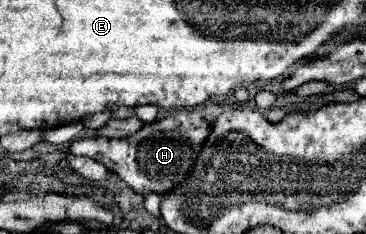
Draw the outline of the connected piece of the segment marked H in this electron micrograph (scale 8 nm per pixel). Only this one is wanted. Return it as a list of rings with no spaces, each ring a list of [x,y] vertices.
[[[180,110],[170,112],[168,116],[152,124],[146,124],[140,132],[128,138],[76,138],[70,142],[68,152],[102,162],[104,166],[108,166],[108,170],[116,172],[132,190],[140,192],[142,196],[146,196],[148,192],[166,194],[188,174],[196,160],[196,154],[200,152],[200,146],[208,138],[210,128],[212,124],[206,122],[200,114]]]

